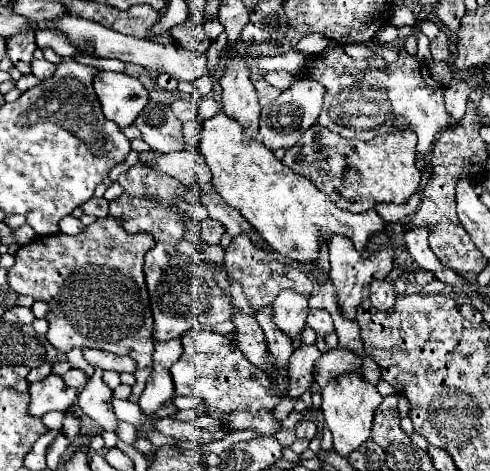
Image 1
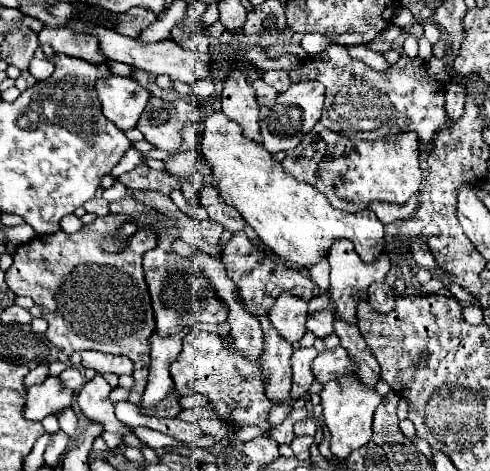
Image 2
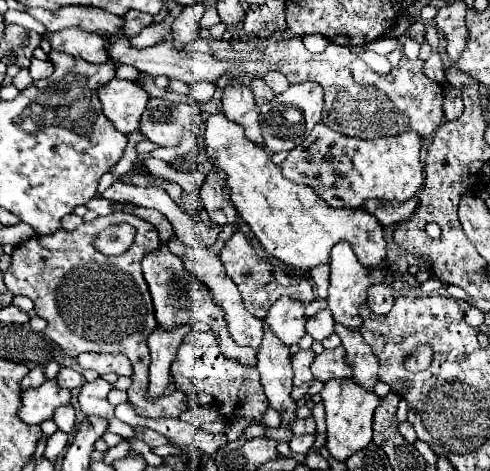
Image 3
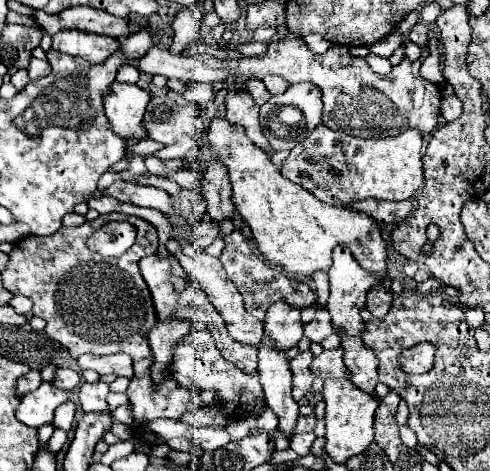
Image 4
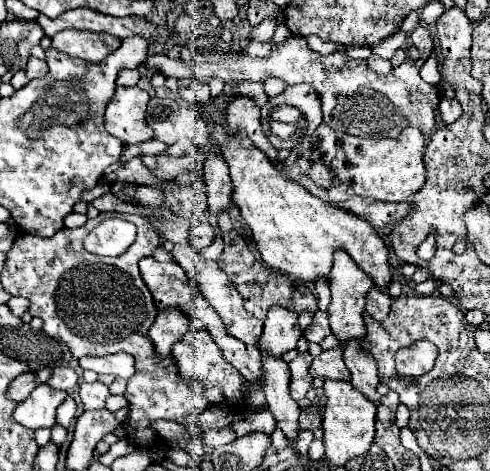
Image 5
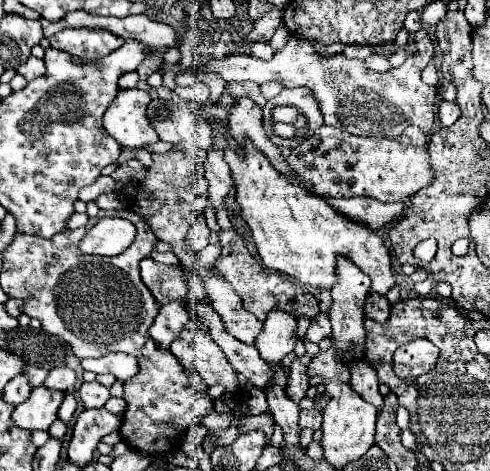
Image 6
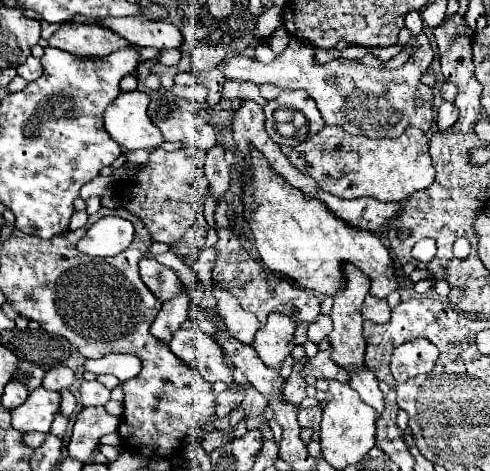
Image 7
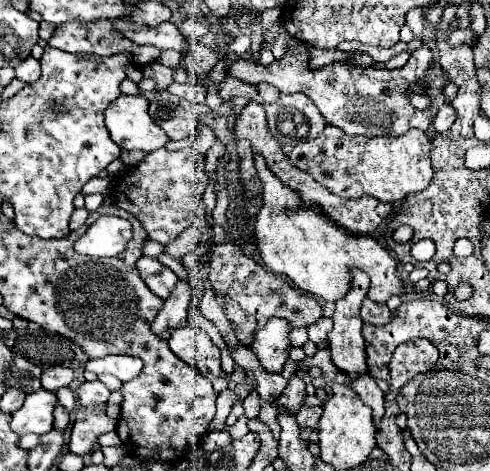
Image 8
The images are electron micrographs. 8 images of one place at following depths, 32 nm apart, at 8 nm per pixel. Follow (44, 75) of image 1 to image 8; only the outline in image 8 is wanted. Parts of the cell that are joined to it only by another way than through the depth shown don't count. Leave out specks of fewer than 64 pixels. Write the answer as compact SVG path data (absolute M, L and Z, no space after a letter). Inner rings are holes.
M28 56L28 58L16 68L16 78L24 80L26 84L38 80L38 78L40 78L40 62L38 62L36 58Z

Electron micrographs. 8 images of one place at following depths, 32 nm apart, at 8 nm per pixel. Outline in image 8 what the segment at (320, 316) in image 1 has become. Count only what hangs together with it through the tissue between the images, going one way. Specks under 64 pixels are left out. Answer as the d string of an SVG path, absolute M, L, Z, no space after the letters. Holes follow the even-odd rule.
M322 316L316 324L310 324L310 326L308 326L308 338L310 338L314 344L318 344L318 342L326 340L326 336L328 336L330 330L332 330L332 318Z

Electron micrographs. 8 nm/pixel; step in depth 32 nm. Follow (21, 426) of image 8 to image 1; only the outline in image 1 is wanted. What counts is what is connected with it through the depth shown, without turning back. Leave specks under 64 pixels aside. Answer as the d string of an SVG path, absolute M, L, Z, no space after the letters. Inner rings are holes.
M50 374L44 380L30 384L30 414L32 416L42 416L50 410L66 410L74 404L78 390L76 388L68 388L62 380L62 376Z

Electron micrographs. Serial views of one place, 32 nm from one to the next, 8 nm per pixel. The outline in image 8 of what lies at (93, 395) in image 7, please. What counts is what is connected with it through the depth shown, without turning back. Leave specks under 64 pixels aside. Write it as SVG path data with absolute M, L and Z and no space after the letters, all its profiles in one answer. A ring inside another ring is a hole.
M94 380L94 382L84 382L80 388L78 388L78 396L80 396L80 402L84 404L84 406L90 406L90 404L106 404L108 402L108 396L110 396L110 390L102 384L102 382L98 382L98 380ZM96 398L102 398L100 402L96 402Z

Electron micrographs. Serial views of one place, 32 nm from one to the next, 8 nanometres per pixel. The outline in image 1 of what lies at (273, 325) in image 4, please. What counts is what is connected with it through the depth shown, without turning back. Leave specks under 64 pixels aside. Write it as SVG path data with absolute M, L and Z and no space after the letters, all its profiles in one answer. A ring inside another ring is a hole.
M284 290L274 300L274 320L276 326L286 332L290 338L296 338L306 324L308 316L308 296L300 296L298 292Z

